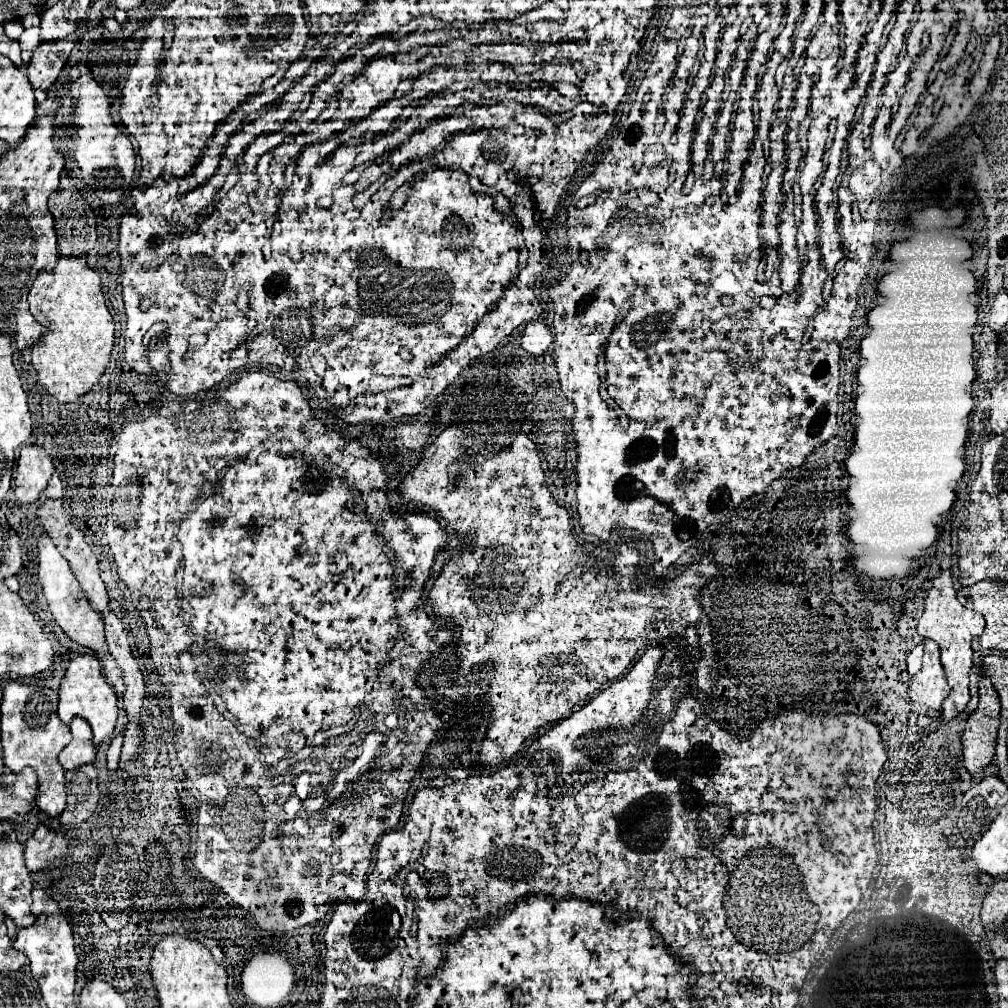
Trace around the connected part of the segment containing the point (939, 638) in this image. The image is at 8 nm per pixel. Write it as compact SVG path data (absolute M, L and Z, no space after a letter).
M949 569L943 571L933 581L933 587L931 587L931 591L925 599L923 615L919 617L919 623L917 623L917 633L925 639L933 639L941 649L941 665L945 669L947 683L951 687L949 697L943 701L943 711L963 711L967 707L969 699L971 699L971 695L969 695L969 673L971 673L971 665L973 665L973 661L971 661L971 657L973 657L971 641L973 641L973 637L981 635L983 627L985 627L983 615L965 609L957 601L951 571Z

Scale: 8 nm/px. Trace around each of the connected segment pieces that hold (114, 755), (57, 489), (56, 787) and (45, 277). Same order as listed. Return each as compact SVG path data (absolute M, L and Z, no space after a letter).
M115 735L115 739L111 741L109 749L107 749L107 769L117 769L119 765L119 755L121 755L121 747L123 747L123 735Z
M55 470L48 482L47 487L44 490L44 494L47 498L60 499L61 497L63 497L64 492L65 487L63 487L59 473L57 473L57 470Z
M39 681L37 685L7 683L3 687L1 699L1 743L3 743L3 763L15 773L25 767L33 767L39 775L39 795L37 805L49 817L61 815L66 807L65 771L59 765L59 753L69 745L71 731L57 717L57 689L59 685Z
M61 257L57 267L47 273L41 271L29 291L29 305L33 317L43 325L43 341L39 341L31 349L33 367L37 371L37 381L49 395L53 395L59 403L73 403L81 395L93 391L97 381L107 369L113 351L113 337L115 337L115 319L105 305L105 297L101 293L101 281L97 271L89 269L83 259L77 257Z

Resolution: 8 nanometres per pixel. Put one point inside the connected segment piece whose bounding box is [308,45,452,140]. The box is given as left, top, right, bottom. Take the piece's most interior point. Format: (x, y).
(384, 77)

